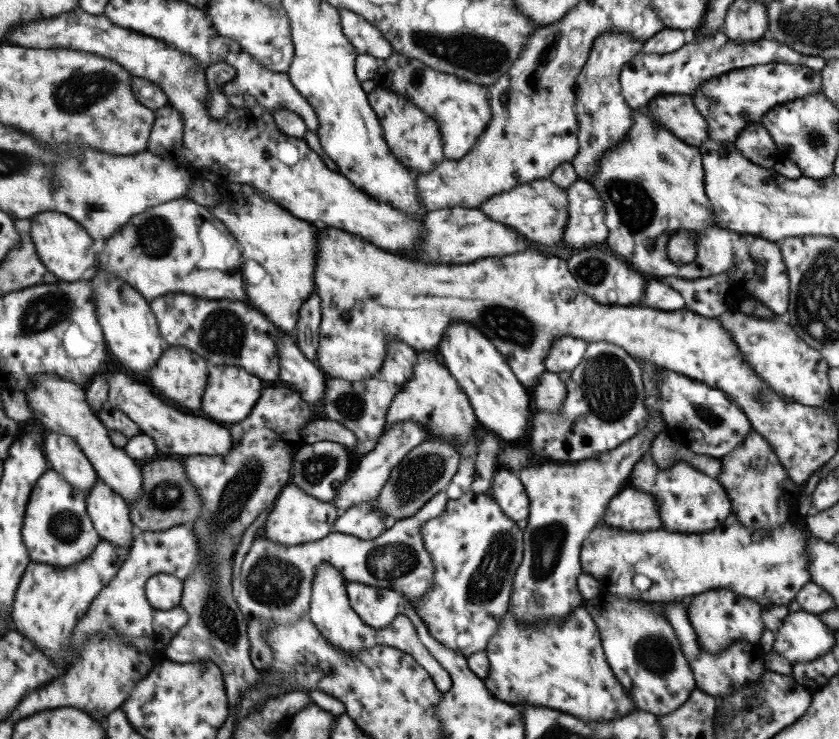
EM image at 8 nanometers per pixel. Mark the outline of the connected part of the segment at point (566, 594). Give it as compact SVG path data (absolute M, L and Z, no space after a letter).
M639 360L638 365L641 369L643 392L645 392L643 404L645 404L647 412L650 412L648 423L643 431L639 431L631 439L625 440L619 447L610 451L597 452L597 455L580 461L557 464L548 461L549 464L531 465L517 472L528 499L528 515L524 523L521 524L522 559L512 578L512 591L507 610L507 614L513 615L517 622L535 624L537 621L547 621L548 623L553 621L556 623L562 621L571 609L582 606L583 598L578 593L577 585L577 578L582 573L579 562L580 546L587 535L596 527L596 524L601 521L611 498L626 486L626 480L633 470L633 465L640 460L645 451L649 450L652 439L666 426L657 406L659 395L657 395L657 385L655 385L655 376L661 372L661 369L652 363L647 363L646 360Z

